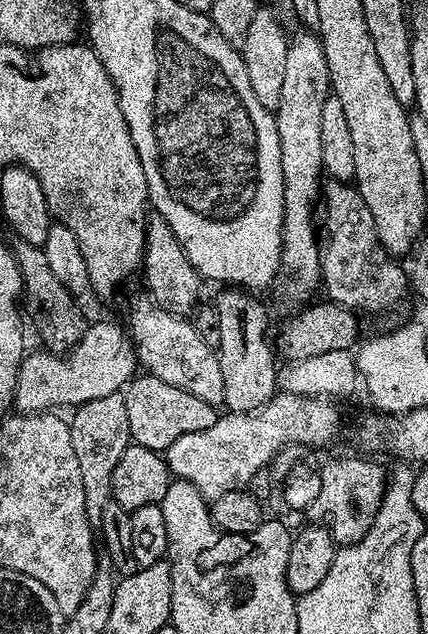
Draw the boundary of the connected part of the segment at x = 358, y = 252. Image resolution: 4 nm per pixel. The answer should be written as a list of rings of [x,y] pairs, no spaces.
[[[327,180],[324,185],[324,200],[320,205],[320,244],[318,247],[318,267],[320,270],[320,282],[326,288],[325,296],[336,304],[351,309],[358,315],[363,313],[386,313],[389,309],[394,309],[406,297],[406,289],[408,293],[408,274],[401,264],[397,265],[395,258],[386,252],[386,248],[380,243],[378,232],[376,231],[376,219],[372,219],[372,211],[368,211],[368,203],[364,201],[360,195],[360,191],[353,184],[345,181]]]

